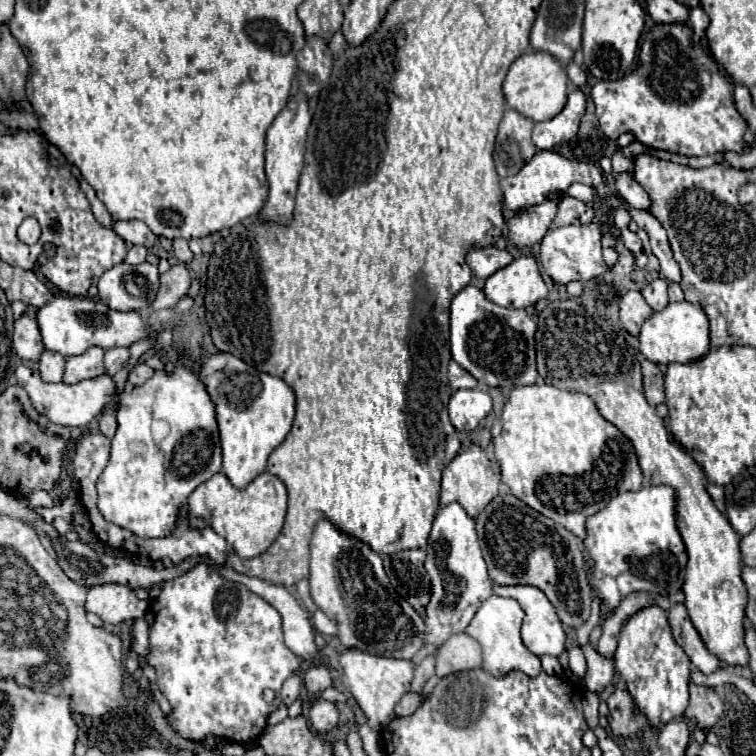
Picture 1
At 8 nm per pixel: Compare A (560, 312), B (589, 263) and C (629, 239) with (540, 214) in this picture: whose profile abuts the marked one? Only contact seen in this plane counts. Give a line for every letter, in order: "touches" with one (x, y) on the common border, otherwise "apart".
A: apart
B: touches (545, 234)
C: apart

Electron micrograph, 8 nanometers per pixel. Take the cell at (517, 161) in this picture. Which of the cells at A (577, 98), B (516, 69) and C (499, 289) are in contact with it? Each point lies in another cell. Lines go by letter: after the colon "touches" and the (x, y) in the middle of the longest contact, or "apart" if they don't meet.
A: touches (531, 138)
B: touches (521, 113)
C: apart

